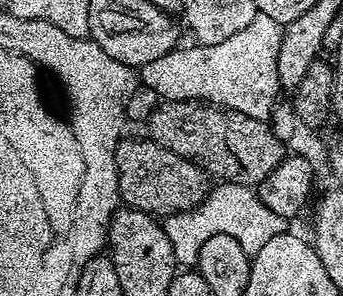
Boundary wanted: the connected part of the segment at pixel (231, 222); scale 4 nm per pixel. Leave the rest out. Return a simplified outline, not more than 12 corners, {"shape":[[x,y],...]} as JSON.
{"shape":[[217,184],[163,218],[176,264],[195,266],[210,235],[255,255],[285,218],[252,185]]}

